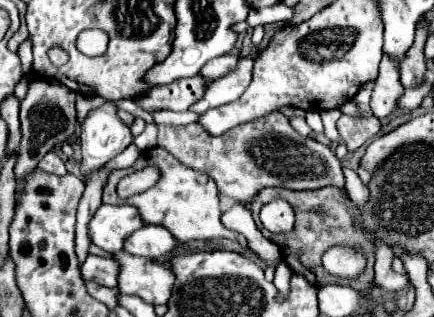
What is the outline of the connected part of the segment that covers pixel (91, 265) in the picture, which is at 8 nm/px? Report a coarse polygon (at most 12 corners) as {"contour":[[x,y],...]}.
{"contour":[[86,256],[84,280],[116,286],[118,268],[112,258]]}

